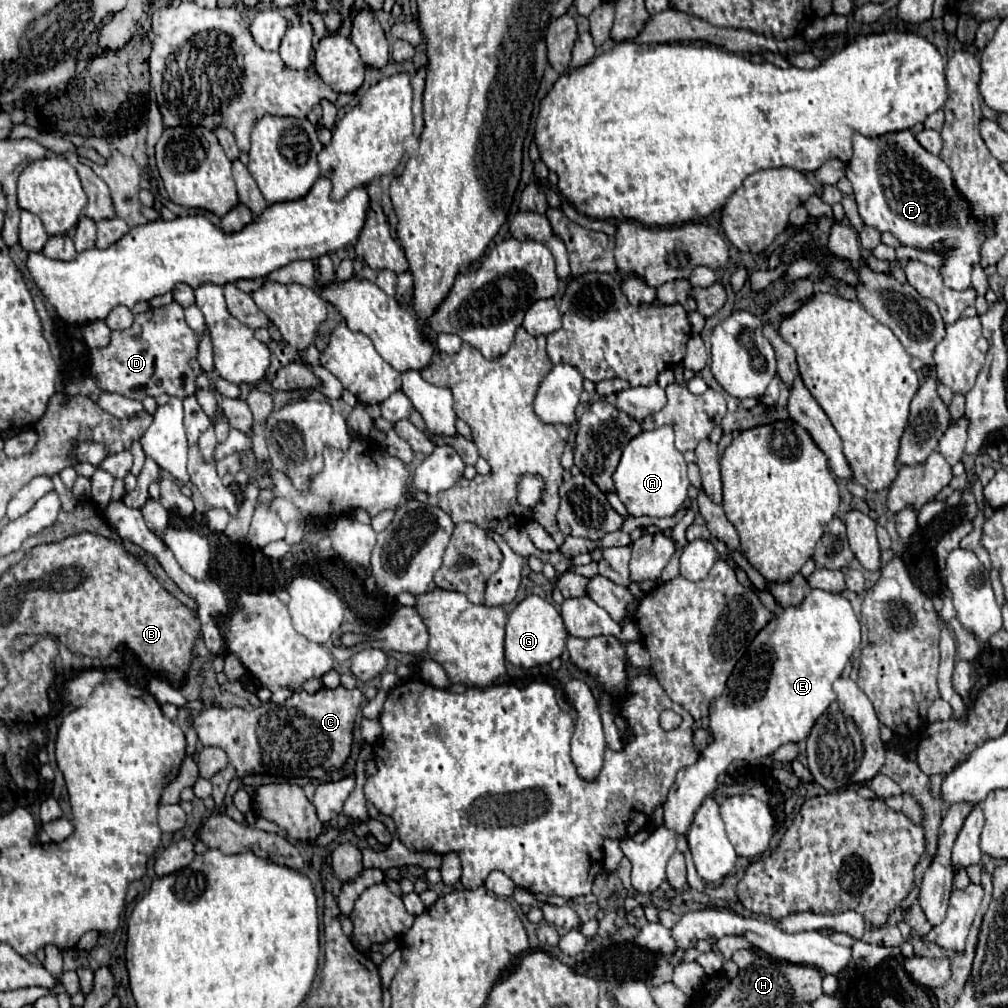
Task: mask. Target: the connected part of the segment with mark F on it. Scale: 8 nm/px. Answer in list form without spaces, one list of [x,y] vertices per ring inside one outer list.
[[[911,131],[887,133],[875,139],[855,133],[847,179],[853,185],[865,225],[889,231],[901,245],[943,255],[945,261],[939,267],[943,283],[957,291],[971,287],[971,271],[981,261],[983,241],[995,235],[995,223],[971,215],[971,205],[959,195],[947,163],[925,151]]]

